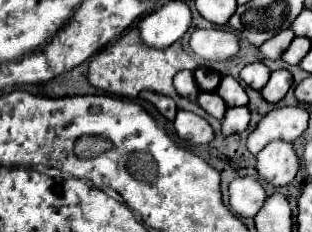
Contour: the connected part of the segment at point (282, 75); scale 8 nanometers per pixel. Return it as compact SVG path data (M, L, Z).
M278 69L270 75L270 81L260 93L268 103L278 103L280 99L284 99L290 85L292 85L292 73L288 69Z

